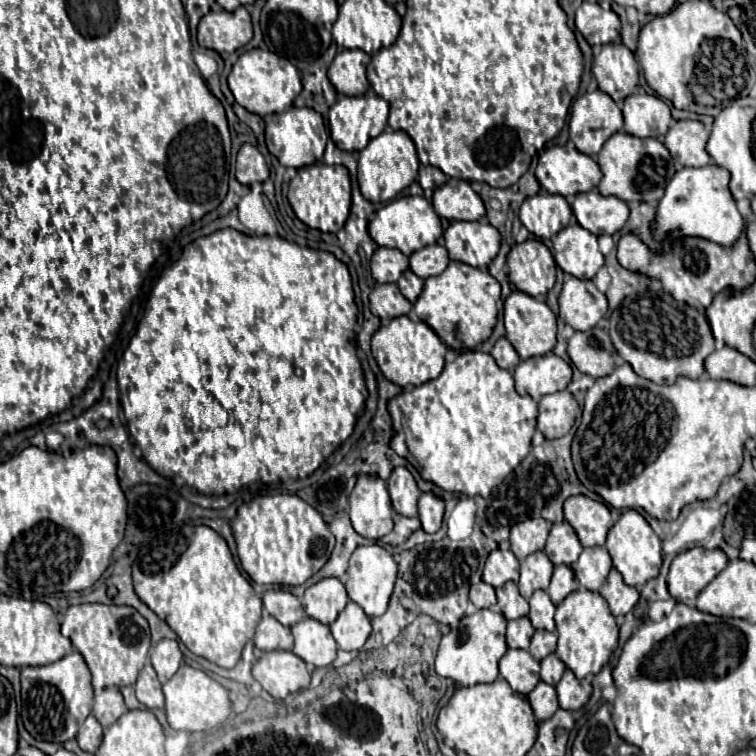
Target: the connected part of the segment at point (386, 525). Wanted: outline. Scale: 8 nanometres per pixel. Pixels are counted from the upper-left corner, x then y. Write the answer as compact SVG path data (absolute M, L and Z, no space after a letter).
M361 474L349 494L349 518L355 532L379 540L393 530L393 514L387 482L375 474Z

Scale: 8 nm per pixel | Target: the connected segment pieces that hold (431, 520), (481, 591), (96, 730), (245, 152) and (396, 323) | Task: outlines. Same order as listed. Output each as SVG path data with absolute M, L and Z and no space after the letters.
M423 492L419 498L419 520L423 524L423 530L433 534L441 528L443 522L443 500L435 496L433 492Z
M485 582L473 584L471 592L469 592L469 600L475 604L475 608L491 608L497 602L495 588L485 584Z
M91 714L91 716L83 722L83 726L79 728L79 734L77 734L79 748L93 754L93 752L99 748L101 740L103 740L103 728L101 728L101 724L97 722L97 718Z
M243 144L237 154L237 180L241 184L265 182L269 178L269 166L263 154L253 144Z
M399 316L399 318L393 318L387 326L381 326L373 334L371 350L387 380L399 386L409 386L409 384L421 386L423 382L433 380L441 374L447 348L425 322L419 322L419 320L415 322L409 316Z

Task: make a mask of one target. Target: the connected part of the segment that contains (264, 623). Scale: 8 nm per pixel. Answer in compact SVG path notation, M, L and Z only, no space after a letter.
M263 612L263 618L255 630L255 646L259 650L291 650L293 636L287 626L277 622L271 614Z

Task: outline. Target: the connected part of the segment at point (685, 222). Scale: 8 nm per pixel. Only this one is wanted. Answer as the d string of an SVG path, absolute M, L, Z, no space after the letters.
M703 166L703 170L699 168L685 168L685 170L679 170L673 180L667 184L665 188L665 196L661 198L659 206L657 206L657 218L655 218L655 238L661 242L665 236L669 234L675 234L675 236L701 236L701 238L707 238L707 240L713 240L721 246L729 246L729 244L735 244L737 236L741 236L741 230L743 230L745 222L743 222L743 216L739 214L737 206L735 206L735 200L729 192L729 172L721 166Z

